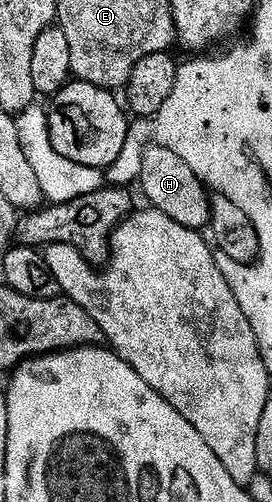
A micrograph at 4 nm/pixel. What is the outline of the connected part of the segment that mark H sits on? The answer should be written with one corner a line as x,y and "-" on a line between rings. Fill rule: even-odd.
149,144
140,158
138,158
138,178
140,189
151,208
162,215
170,215
174,223
182,223
182,227
203,230
208,223
208,207
210,195
204,182
174,155
174,151
166,151
166,147

